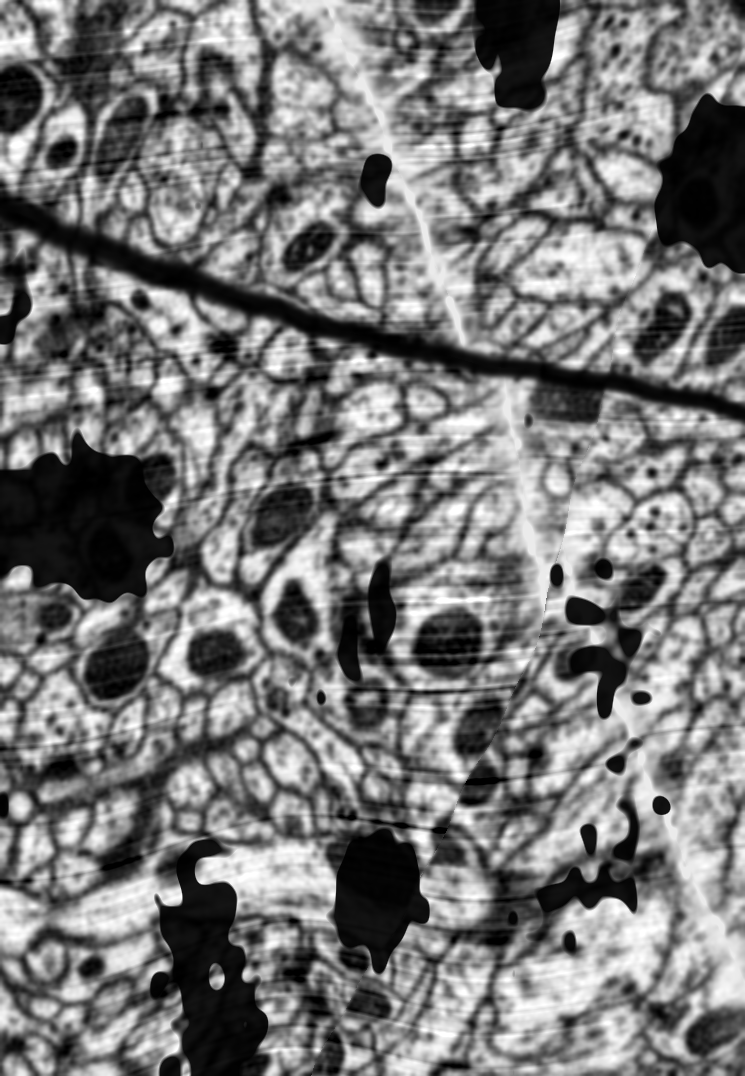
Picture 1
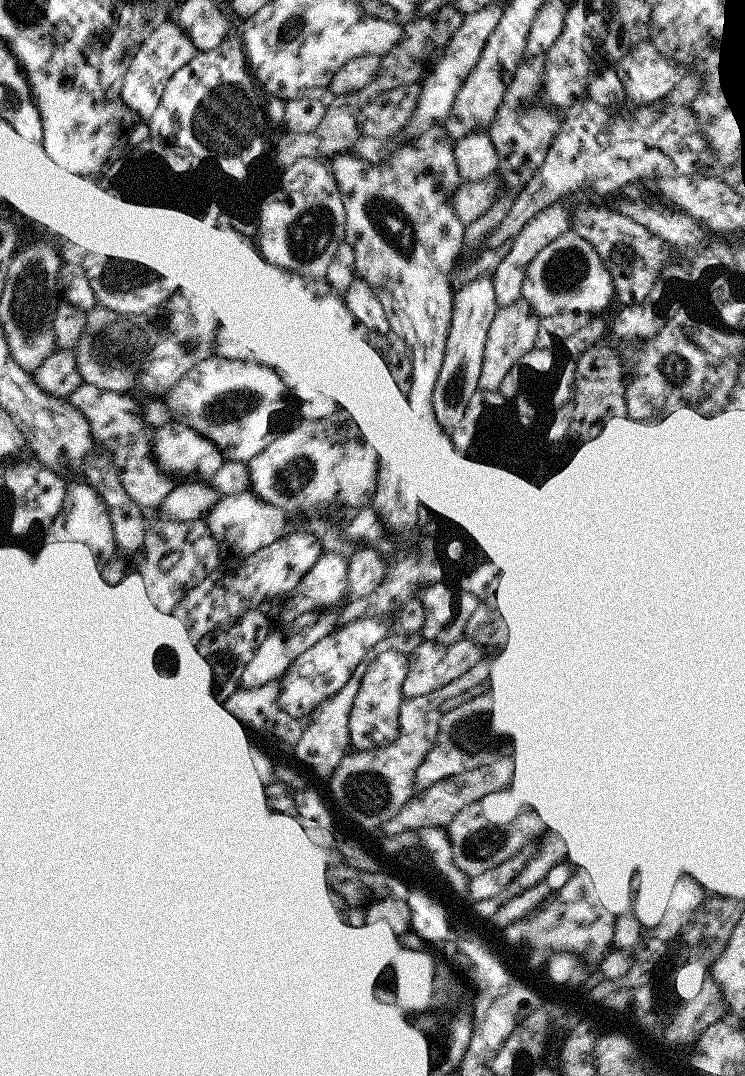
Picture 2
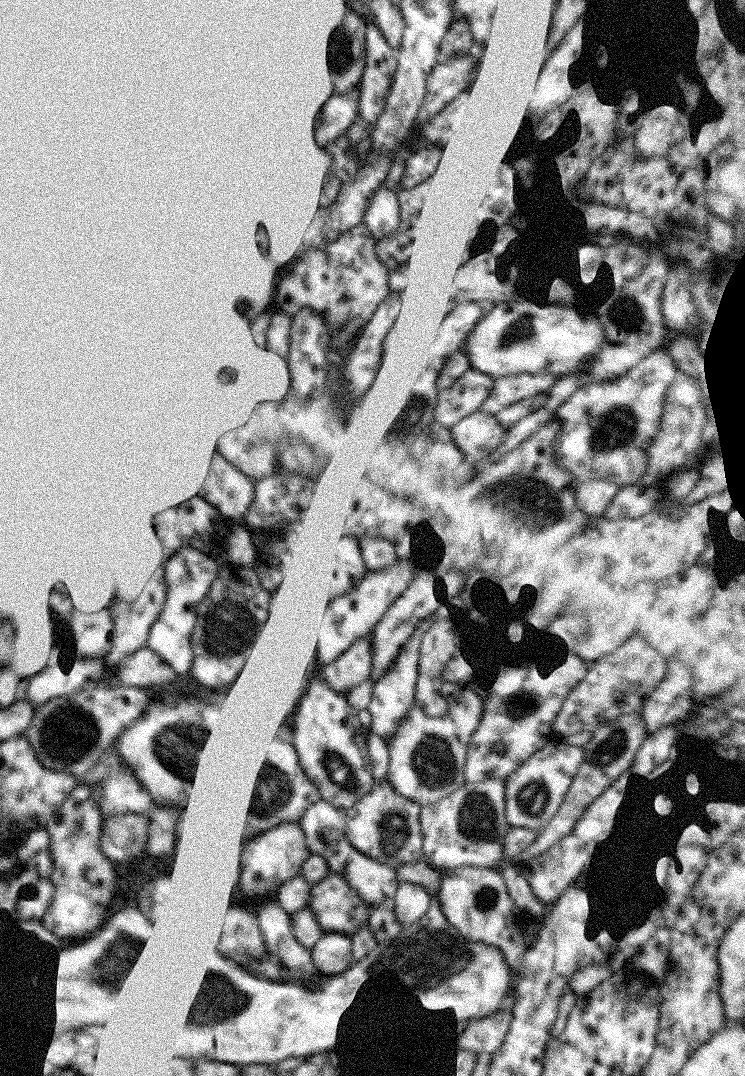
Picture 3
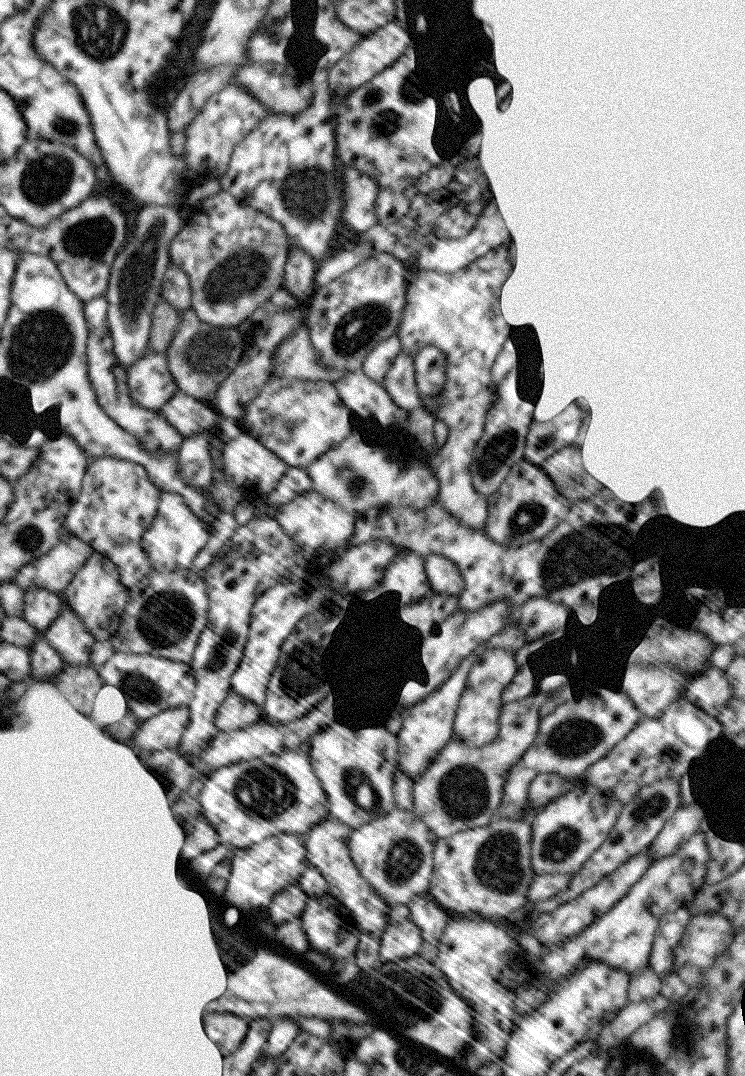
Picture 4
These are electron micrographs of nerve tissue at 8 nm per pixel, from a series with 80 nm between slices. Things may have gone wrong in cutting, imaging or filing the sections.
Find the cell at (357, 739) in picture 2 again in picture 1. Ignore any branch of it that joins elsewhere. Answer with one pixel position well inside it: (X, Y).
(491, 515)

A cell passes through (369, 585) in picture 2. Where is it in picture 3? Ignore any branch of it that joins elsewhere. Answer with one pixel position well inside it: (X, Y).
(378, 555)

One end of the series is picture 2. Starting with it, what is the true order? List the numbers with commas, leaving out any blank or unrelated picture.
2, 4, 3, 1

